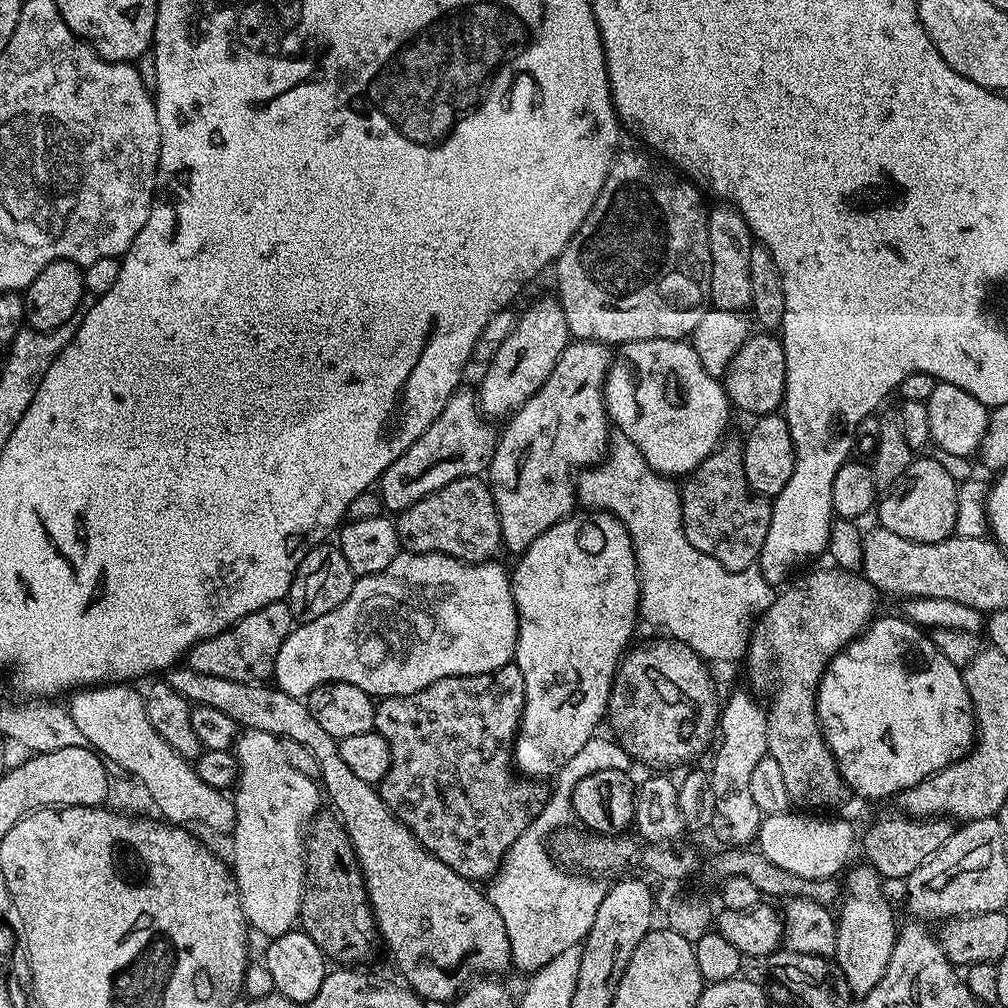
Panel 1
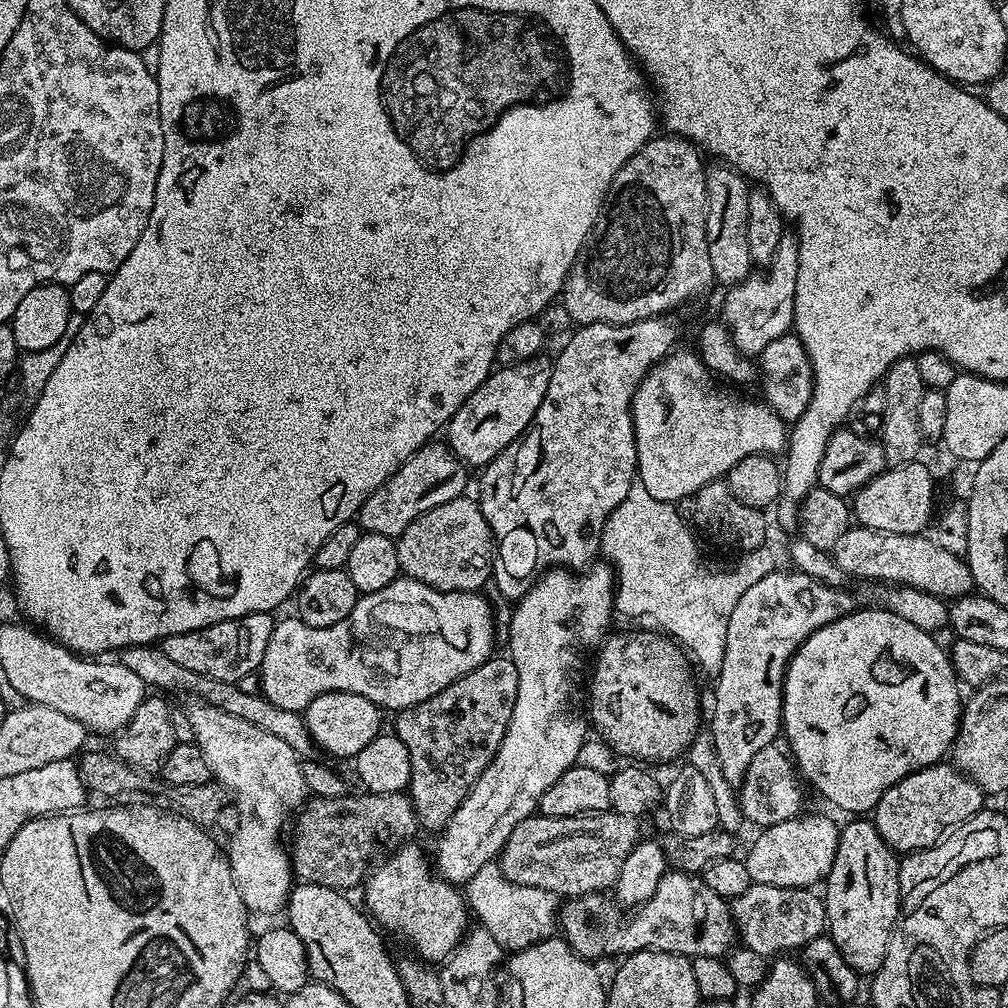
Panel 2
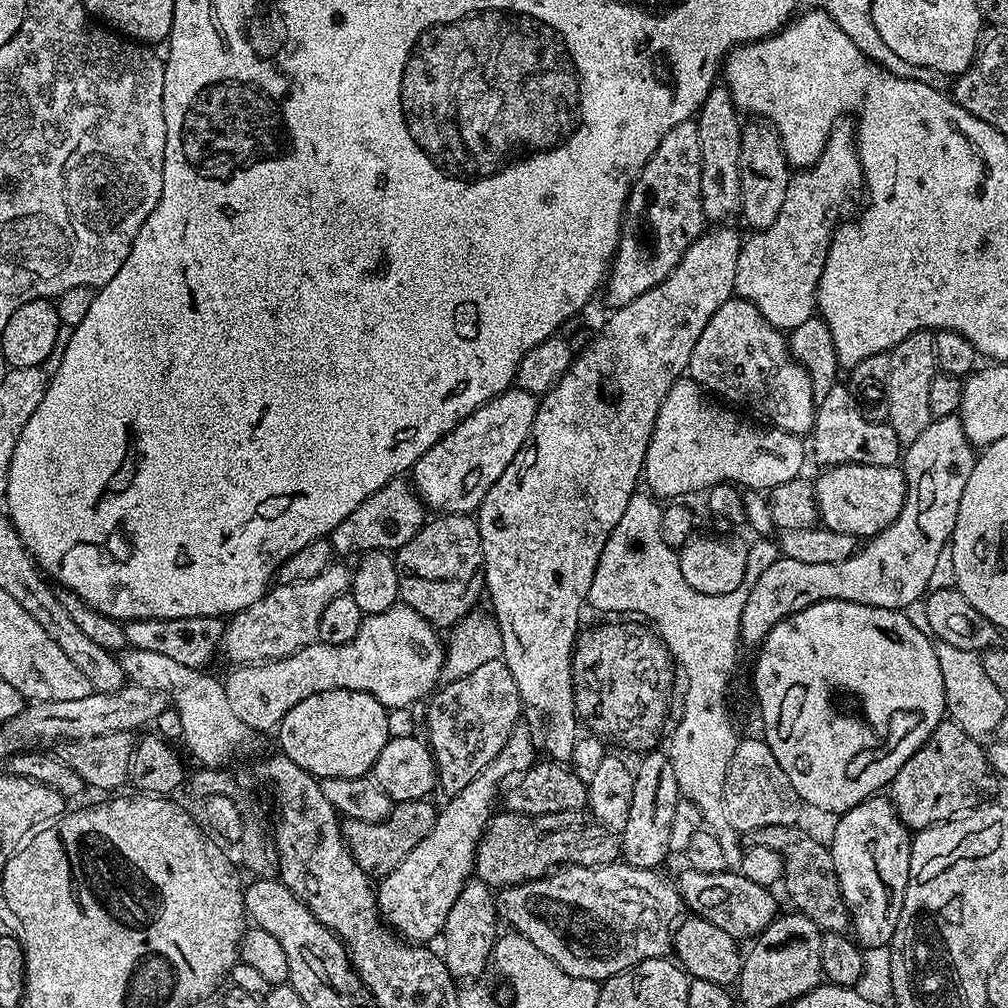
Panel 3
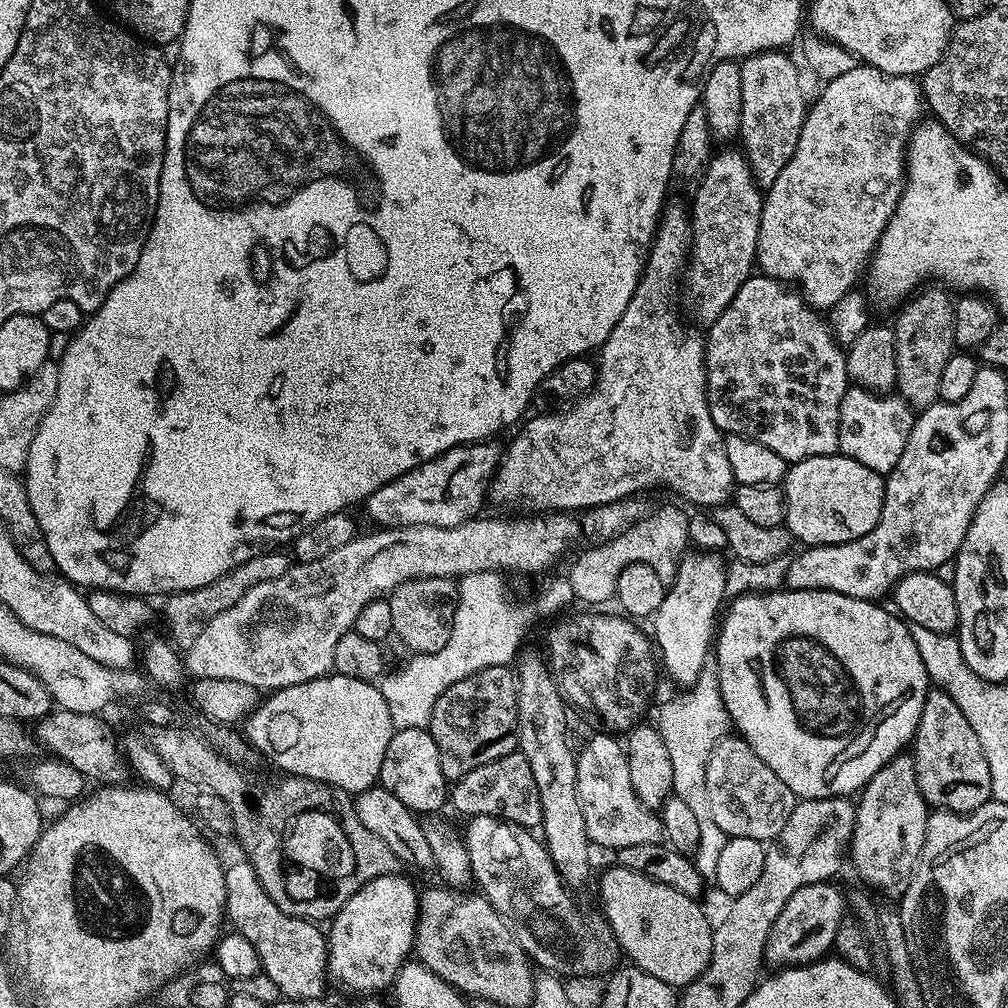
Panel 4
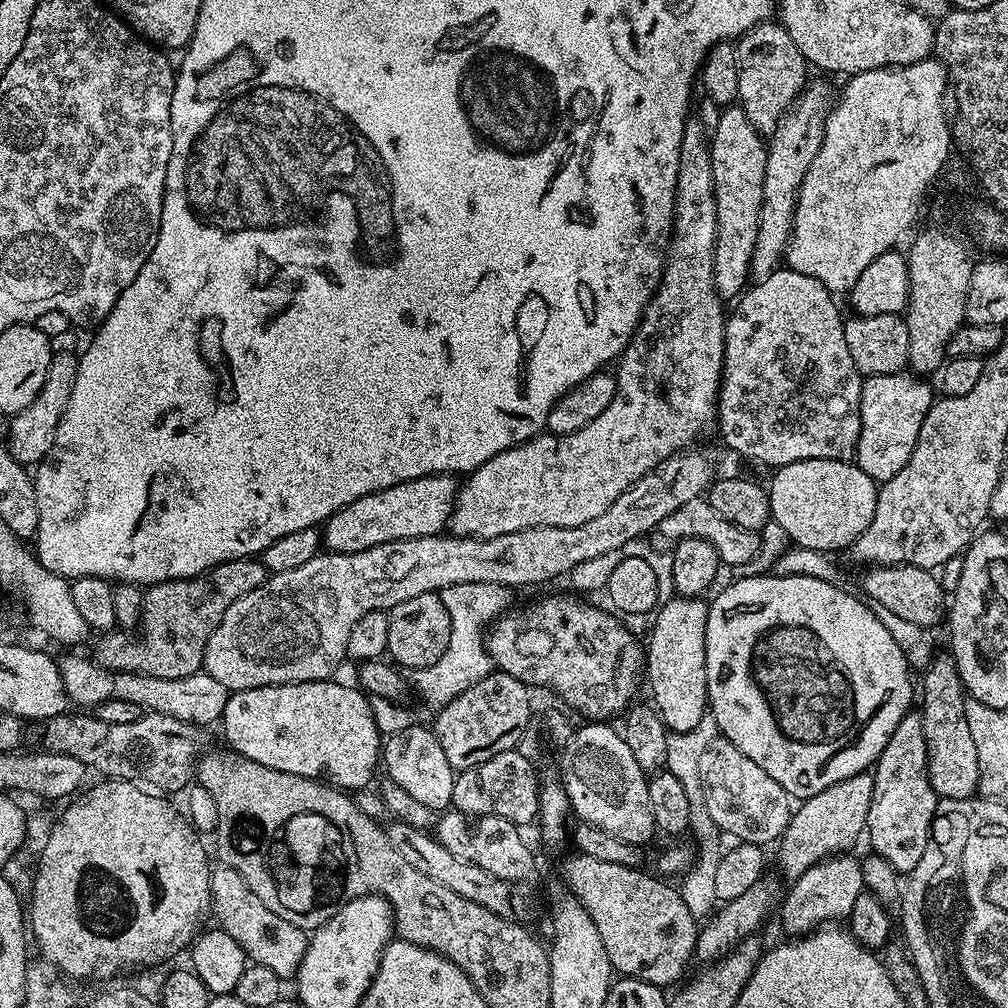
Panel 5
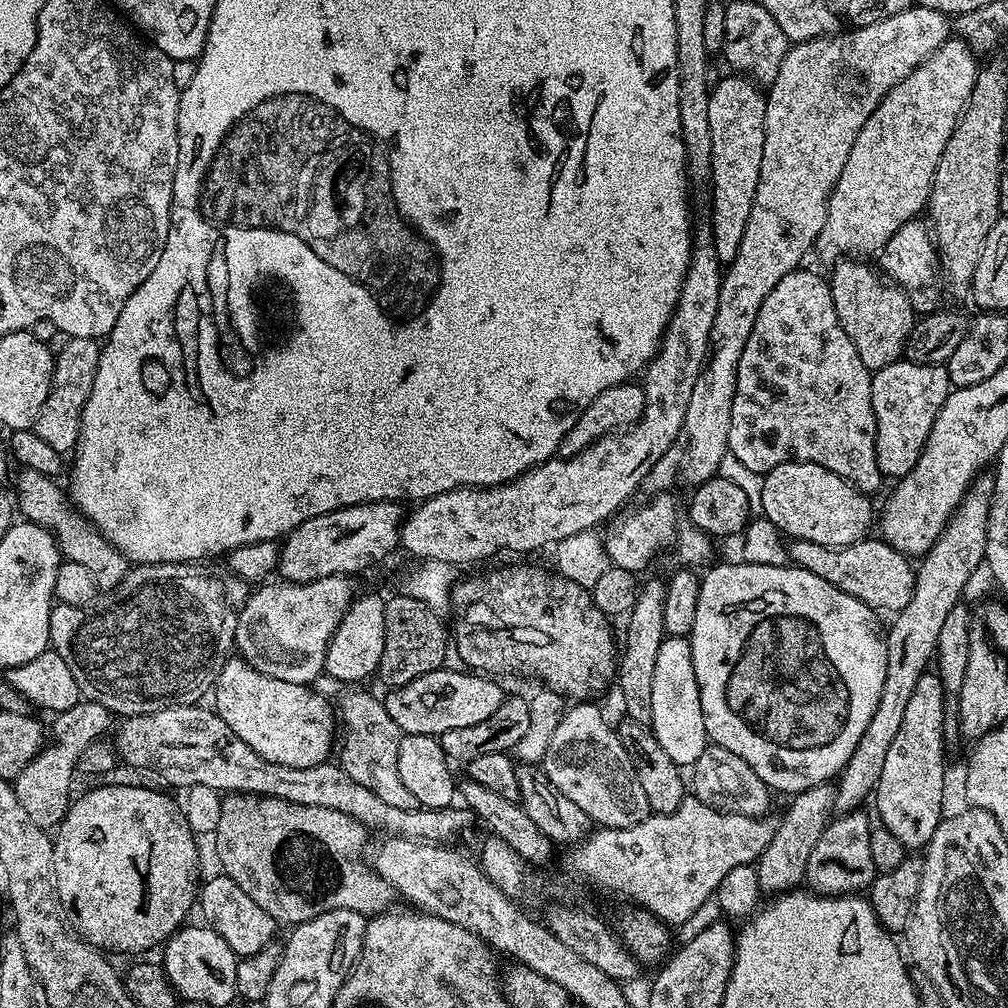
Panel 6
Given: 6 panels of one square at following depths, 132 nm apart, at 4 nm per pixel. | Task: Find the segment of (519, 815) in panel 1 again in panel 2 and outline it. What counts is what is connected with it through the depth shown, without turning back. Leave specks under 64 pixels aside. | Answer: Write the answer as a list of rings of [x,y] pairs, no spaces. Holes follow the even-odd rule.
[[[493,655],[485,664],[479,664],[470,674],[466,674],[462,678],[458,678],[450,686],[446,686],[446,690],[442,690],[438,694],[434,694],[434,698],[426,698],[426,702],[416,704],[412,708],[405,708],[399,713],[400,716],[396,720],[396,728],[394,728],[395,736],[403,742],[406,750],[410,754],[410,782],[408,783],[406,792],[412,800],[412,808],[416,812],[419,820],[419,827],[443,829],[450,822],[450,818],[456,815],[458,806],[466,798],[466,794],[471,792],[474,782],[482,774],[482,770],[488,768],[488,764],[496,756],[496,751],[500,748],[502,738],[506,734],[506,726],[510,722],[510,718],[514,714],[514,702],[518,698],[518,690],[520,689],[520,679],[518,678],[518,670],[514,666],[514,662],[507,655]]]

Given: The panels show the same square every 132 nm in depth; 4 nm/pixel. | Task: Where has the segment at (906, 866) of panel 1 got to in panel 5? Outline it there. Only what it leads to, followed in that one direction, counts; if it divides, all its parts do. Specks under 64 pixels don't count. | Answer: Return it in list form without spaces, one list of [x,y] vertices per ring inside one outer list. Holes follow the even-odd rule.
[[[937,651],[927,668],[923,669],[924,681],[919,681],[918,711],[922,718],[922,730],[928,747],[928,781],[937,797],[945,800],[967,800],[977,795],[978,746],[970,734],[970,722],[966,722],[966,693],[964,683],[956,669],[951,651]]]

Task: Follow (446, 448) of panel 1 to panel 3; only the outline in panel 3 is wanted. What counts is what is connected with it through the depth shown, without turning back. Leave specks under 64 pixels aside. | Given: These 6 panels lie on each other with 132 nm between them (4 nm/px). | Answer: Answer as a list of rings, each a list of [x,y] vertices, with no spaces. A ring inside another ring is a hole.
[[[397,478],[382,486],[370,498],[363,500],[358,510],[351,512],[330,534],[333,553],[348,556],[351,552],[390,552],[406,546],[426,523],[426,505],[419,492],[407,479]]]

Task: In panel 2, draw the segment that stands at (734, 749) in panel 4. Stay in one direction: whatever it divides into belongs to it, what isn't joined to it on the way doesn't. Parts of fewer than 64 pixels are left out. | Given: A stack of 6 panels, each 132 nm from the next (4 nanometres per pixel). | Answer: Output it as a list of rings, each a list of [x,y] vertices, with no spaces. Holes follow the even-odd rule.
[[[771,744],[754,758],[750,758],[750,766],[746,770],[746,778],[738,785],[740,813],[750,825],[757,824],[757,829],[763,830],[778,822],[786,822],[790,818],[801,815],[800,784],[798,769],[789,753],[783,747]]]

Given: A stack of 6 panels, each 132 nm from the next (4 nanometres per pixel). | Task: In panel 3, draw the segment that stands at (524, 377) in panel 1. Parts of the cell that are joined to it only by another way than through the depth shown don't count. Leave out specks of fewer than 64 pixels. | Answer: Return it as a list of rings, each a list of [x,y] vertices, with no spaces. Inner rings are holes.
[[[515,386],[487,400],[462,422],[458,422],[410,470],[410,480],[420,499],[436,514],[472,514],[482,498],[502,478],[502,470],[514,462],[514,454],[526,442],[536,417],[538,400]]]

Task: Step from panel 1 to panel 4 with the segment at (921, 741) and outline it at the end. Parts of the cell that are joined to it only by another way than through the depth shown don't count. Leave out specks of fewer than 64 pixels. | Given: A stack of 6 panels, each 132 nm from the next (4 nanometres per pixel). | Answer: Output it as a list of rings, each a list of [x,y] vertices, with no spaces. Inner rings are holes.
[[[825,588],[783,591],[768,592],[765,596],[754,596],[742,601],[726,624],[718,671],[729,719],[735,731],[754,750],[754,754],[758,754],[758,758],[762,758],[762,762],[766,762],[766,766],[770,766],[770,770],[774,770],[774,774],[778,774],[778,778],[782,778],[782,782],[786,782],[786,786],[790,786],[790,790],[800,800],[821,800],[835,796],[848,798],[859,793],[870,782],[870,778],[878,774],[878,770],[885,768],[895,756],[901,755],[913,743],[916,728],[922,718],[922,706],[930,691],[928,671],[922,662],[922,654],[918,654],[918,646],[910,634],[908,624],[895,611],[887,612],[879,608],[879,603],[855,600]]]

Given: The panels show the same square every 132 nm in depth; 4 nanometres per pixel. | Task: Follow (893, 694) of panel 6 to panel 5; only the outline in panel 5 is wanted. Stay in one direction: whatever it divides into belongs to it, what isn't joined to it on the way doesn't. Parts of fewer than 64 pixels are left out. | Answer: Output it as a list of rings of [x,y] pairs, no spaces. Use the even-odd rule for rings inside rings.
[[[871,771],[859,772],[842,782],[834,782],[826,790],[808,797],[793,811],[786,830],[780,835],[776,860],[785,881],[797,880],[810,866],[827,860],[828,857],[847,853],[856,844],[856,839],[866,832],[866,818],[874,796],[874,778]]]

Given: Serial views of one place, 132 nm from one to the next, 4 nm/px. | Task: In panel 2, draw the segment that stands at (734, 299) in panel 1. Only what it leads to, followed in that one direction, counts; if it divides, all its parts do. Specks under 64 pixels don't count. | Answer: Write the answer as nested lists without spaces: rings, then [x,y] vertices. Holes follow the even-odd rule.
[[[723,162],[709,163],[704,169],[704,177],[706,178],[706,194],[708,195],[706,238],[710,250],[710,270],[717,285],[741,284],[754,272],[746,235],[746,202],[750,191],[749,181],[745,180],[744,175],[740,172],[735,172],[733,168],[729,168]]]

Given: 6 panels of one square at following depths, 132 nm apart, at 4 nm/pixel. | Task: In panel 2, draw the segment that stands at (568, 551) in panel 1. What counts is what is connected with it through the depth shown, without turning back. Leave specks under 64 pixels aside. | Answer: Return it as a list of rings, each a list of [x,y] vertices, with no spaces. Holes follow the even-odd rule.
[[[589,566],[579,573],[573,574],[569,569],[555,567],[545,571],[543,575],[533,584],[525,596],[521,596],[518,606],[512,612],[512,652],[510,658],[514,662],[514,666],[518,670],[518,678],[520,679],[520,689],[518,690],[518,698],[514,702],[514,714],[510,718],[510,722],[506,726],[506,734],[502,738],[500,748],[496,751],[496,756],[489,762],[488,768],[482,770],[482,774],[474,782],[471,792],[466,794],[466,798],[458,806],[456,815],[450,818],[450,822],[446,826],[446,830],[439,833],[440,836],[440,868],[438,864],[438,872],[443,879],[449,882],[467,882],[470,878],[474,878],[474,874],[478,874],[478,870],[482,870],[482,866],[493,863],[499,857],[500,851],[504,849],[504,841],[510,838],[510,834],[514,830],[514,826],[518,826],[518,822],[522,822],[528,816],[533,815],[537,811],[538,801],[542,798],[542,794],[546,790],[550,790],[550,786],[554,782],[558,782],[558,778],[562,774],[566,774],[566,770],[573,767],[577,763],[576,752],[582,750],[586,733],[584,733],[584,724],[586,728],[586,716],[582,708],[582,684],[580,688],[580,663],[584,660],[584,655],[588,651],[599,649],[602,643],[602,635],[600,632],[607,633],[608,628],[608,608],[610,609],[616,602],[616,586],[610,582],[610,572],[607,567],[596,568],[597,566]]]

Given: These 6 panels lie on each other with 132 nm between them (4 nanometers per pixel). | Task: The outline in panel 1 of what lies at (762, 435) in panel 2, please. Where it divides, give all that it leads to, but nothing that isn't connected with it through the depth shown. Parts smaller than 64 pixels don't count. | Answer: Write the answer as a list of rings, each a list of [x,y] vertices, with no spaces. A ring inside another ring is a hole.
[[[654,338],[653,340],[639,340],[638,342],[630,342],[623,345],[615,353],[614,359],[608,366],[608,377],[604,379],[604,405],[608,411],[609,421],[618,427],[619,435],[630,438],[630,442],[634,442],[634,446],[638,446],[638,450],[642,450],[642,458],[646,458],[646,462],[654,471],[662,476],[669,478],[684,478],[693,472],[702,461],[716,451],[725,439],[724,431],[728,428],[728,419],[734,415],[734,409],[728,401],[728,396],[724,392],[724,385],[715,376],[711,376],[706,370],[706,366],[702,366],[702,358],[698,358],[698,354],[692,349],[691,343],[687,339],[683,340],[663,340],[662,338]]]

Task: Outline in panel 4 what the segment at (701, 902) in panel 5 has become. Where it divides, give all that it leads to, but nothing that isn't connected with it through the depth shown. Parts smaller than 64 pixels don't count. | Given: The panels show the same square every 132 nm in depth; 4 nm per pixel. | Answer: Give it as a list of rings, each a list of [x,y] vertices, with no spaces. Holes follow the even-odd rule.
[[[708,666],[703,669],[700,675],[697,677],[695,684],[691,685],[690,690],[681,691],[684,692],[681,696],[676,696],[673,700],[668,700],[664,704],[664,709],[660,712],[660,721],[658,721],[658,727],[660,729],[660,737],[662,742],[666,742],[666,750],[670,753],[670,767],[674,770],[674,786],[672,787],[673,793],[678,798],[682,798],[682,802],[686,802],[686,806],[690,806],[690,810],[694,813],[694,818],[698,818],[699,824],[699,846],[694,857],[694,863],[696,868],[699,870],[701,876],[705,878],[715,877],[718,868],[719,855],[722,854],[723,847],[726,846],[726,842],[730,839],[723,830],[719,829],[714,823],[714,818],[710,815],[710,798],[706,798],[706,772],[708,770],[708,763],[710,762],[711,754],[714,749],[718,746],[718,742],[723,740],[725,736],[729,735],[730,732],[730,719],[729,711],[725,704],[724,695],[721,692],[721,681],[719,671],[715,667]]]

